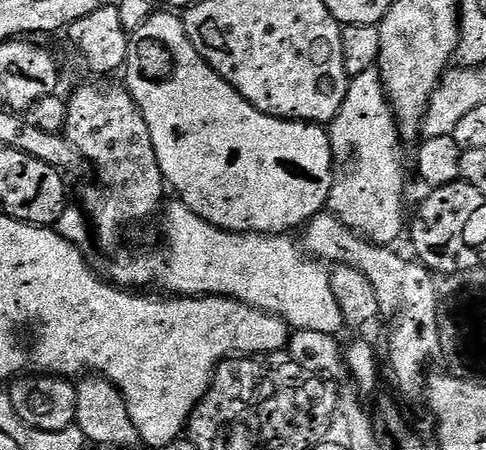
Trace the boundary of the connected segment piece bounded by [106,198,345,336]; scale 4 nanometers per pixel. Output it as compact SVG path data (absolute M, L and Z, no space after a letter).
M178 198L169 199L163 205L159 220L164 241L157 248L136 248L133 252L119 251L106 273L111 283L125 290L159 289L161 293L172 296L225 296L228 300L237 300L251 308L268 312L271 316L283 320L289 329L301 332L336 336L339 328L345 327L342 310L338 310L338 301L334 298L334 290L330 290L329 269L321 261L309 258L297 245L296 249L288 241L287 235L224 232L203 220L198 214L194 214L190 206L186 206Z

